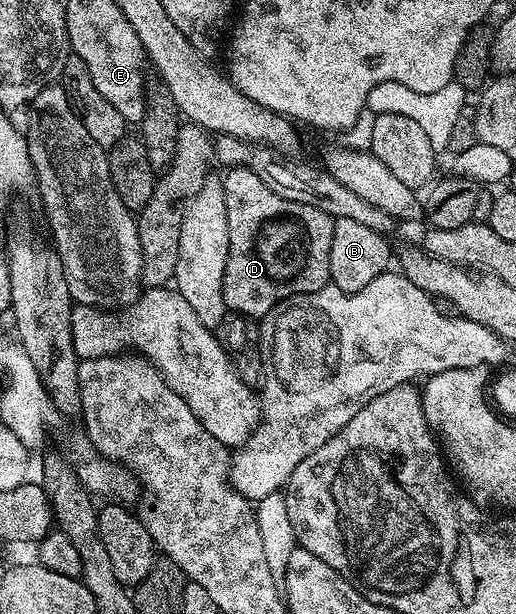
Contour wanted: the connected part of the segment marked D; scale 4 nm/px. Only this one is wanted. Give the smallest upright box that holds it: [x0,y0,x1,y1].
[221,167,334,317]

